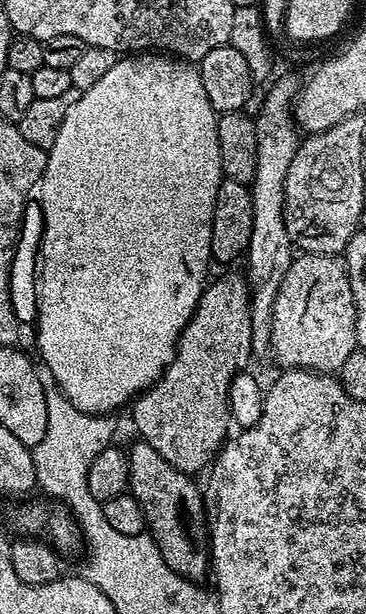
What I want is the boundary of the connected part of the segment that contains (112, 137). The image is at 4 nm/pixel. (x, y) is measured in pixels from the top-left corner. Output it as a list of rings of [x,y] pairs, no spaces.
[[[137,52],[132,56],[118,57],[115,68],[110,68],[96,84],[91,84],[91,88],[82,90],[79,100],[67,108],[67,116],[63,116],[63,125],[59,127],[59,136],[55,136],[55,144],[45,155],[45,170],[41,174],[39,191],[41,190],[41,271],[37,274],[37,346],[41,349],[41,358],[45,361],[45,366],[49,369],[52,381],[58,390],[63,391],[67,400],[75,404],[88,414],[107,414],[117,412],[117,409],[126,402],[132,403],[137,395],[145,393],[158,378],[161,373],[169,367],[169,361],[173,359],[173,353],[177,350],[177,341],[181,339],[183,328],[188,324],[195,308],[201,299],[201,291],[207,285],[205,273],[211,267],[211,220],[213,219],[213,209],[215,208],[215,196],[219,184],[223,181],[221,173],[221,161],[219,160],[219,140],[217,139],[217,111],[211,108],[211,100],[207,100],[207,92],[203,88],[201,71],[196,65],[190,64],[185,60],[178,60],[173,56],[162,56],[157,52]]]

